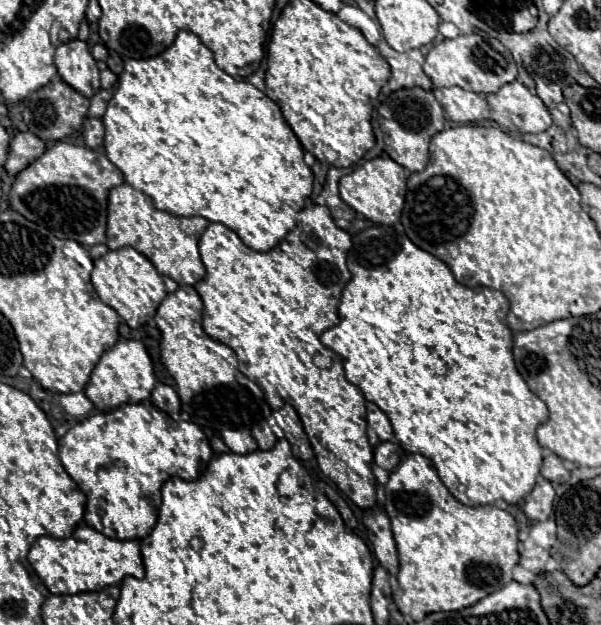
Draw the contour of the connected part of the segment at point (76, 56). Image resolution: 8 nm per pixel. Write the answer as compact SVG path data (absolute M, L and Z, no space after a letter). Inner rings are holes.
M68 40L56 48L54 56L58 74L66 84L84 94L86 98L94 96L100 90L100 76L96 68L96 60L90 54L88 42L84 40Z

